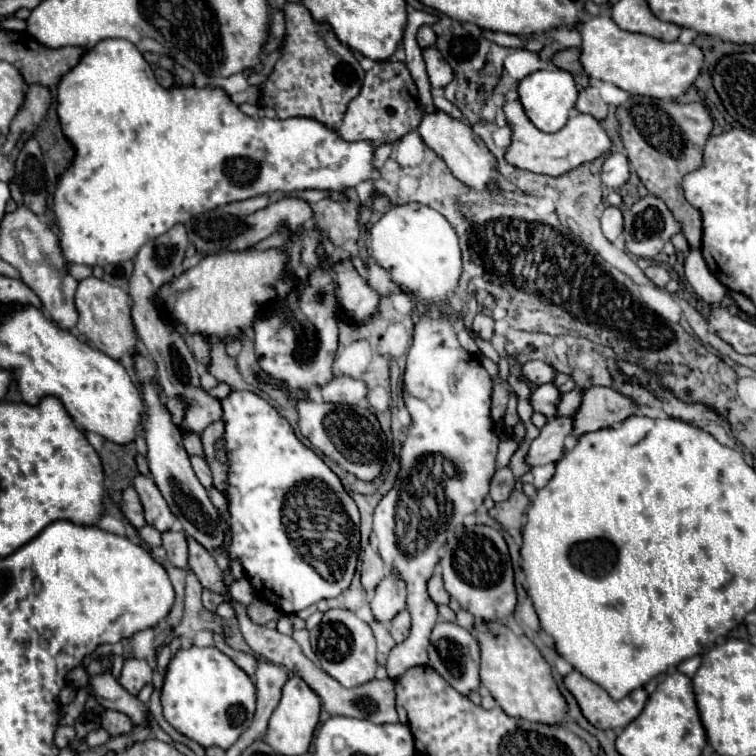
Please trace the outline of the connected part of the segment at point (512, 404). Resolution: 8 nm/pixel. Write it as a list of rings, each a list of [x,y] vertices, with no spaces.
[[[510,391],[508,411],[506,411],[506,415],[504,415],[504,423],[506,423],[508,427],[514,427],[518,421],[520,421],[520,417],[518,417],[518,413],[516,413],[516,395]]]

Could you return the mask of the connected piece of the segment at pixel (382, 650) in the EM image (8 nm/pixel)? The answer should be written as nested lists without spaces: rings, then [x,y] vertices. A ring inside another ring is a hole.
[[[370,621],[370,627],[372,627],[374,637],[376,637],[376,641],[378,641],[378,665],[386,665],[388,653],[390,653],[390,649],[396,645],[396,641],[392,639],[392,635],[388,633],[388,629],[386,629],[384,623]]]

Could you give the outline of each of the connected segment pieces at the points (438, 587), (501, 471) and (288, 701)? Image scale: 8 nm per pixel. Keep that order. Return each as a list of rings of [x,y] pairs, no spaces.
[[[436,571],[436,573],[432,575],[432,579],[428,581],[428,593],[430,593],[430,597],[432,597],[432,601],[434,601],[436,605],[448,605],[450,595],[448,595],[448,591],[444,589],[444,581],[442,581],[440,571]]]
[[[498,467],[494,477],[492,477],[492,483],[490,483],[490,497],[500,503],[500,501],[506,501],[510,495],[508,495],[508,489],[514,491],[514,485],[516,485],[516,477],[512,475],[512,471],[508,471],[508,467]]]
[[[292,675],[282,689],[282,699],[280,699],[278,707],[274,709],[274,715],[270,717],[268,731],[266,731],[268,745],[282,755],[304,755],[310,747],[314,729],[320,721],[320,709],[322,709],[322,705],[320,705],[318,695],[306,685],[306,681],[302,677]]]

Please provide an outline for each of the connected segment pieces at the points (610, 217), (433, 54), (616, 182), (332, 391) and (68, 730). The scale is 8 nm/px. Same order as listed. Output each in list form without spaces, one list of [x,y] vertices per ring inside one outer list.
[[[606,207],[602,213],[602,233],[608,241],[616,241],[622,235],[622,213],[616,207]]]
[[[428,47],[422,53],[424,53],[424,61],[426,61],[426,69],[428,69],[432,87],[446,87],[454,79],[452,67],[446,63],[446,59],[436,47]]]
[[[612,153],[602,167],[602,183],[610,189],[620,189],[630,177],[628,157],[622,153]]]
[[[334,377],[328,385],[322,387],[322,395],[326,403],[358,405],[366,397],[366,393],[368,393],[366,383],[352,377]]]
[[[59,726],[55,732],[54,743],[59,748],[62,749],[68,746],[70,741],[73,741],[76,737],[76,730],[74,726]]]

